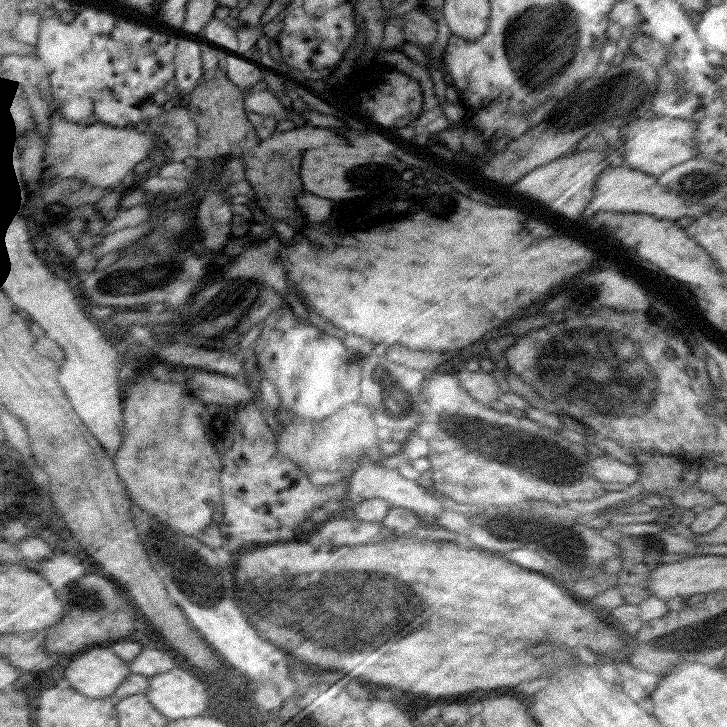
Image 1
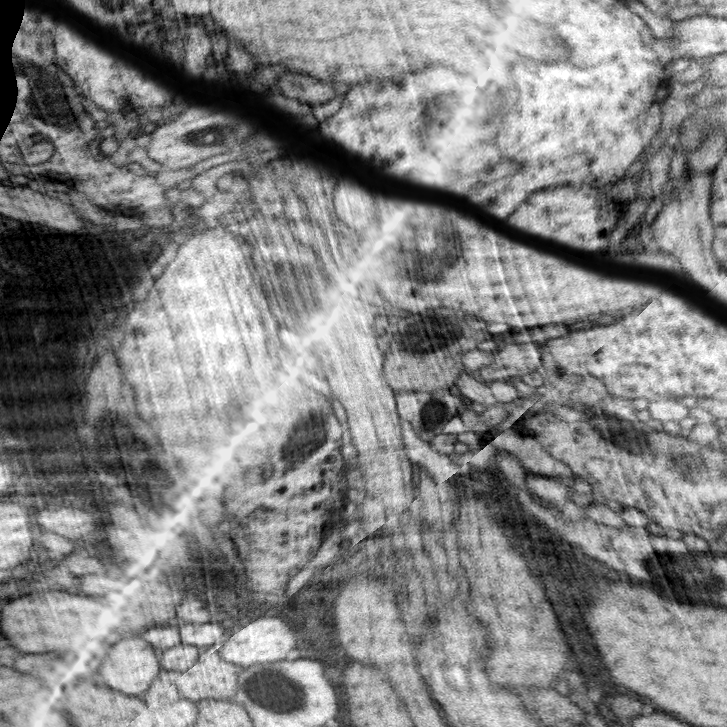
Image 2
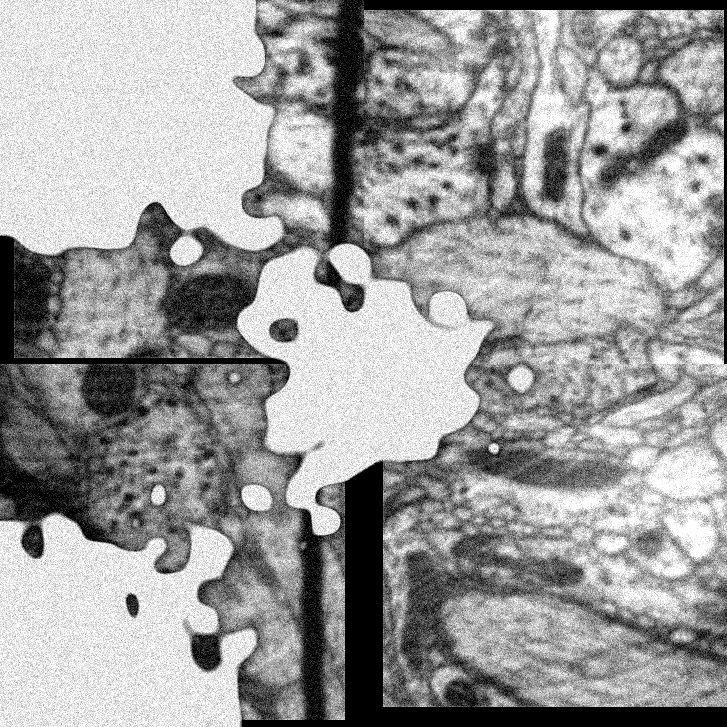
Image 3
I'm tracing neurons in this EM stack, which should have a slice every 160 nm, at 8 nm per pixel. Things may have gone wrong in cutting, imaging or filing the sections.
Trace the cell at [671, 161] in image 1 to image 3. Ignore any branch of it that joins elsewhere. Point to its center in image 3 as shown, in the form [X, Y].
[705, 73]

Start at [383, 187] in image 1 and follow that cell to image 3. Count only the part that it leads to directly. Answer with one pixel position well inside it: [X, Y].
[292, 137]

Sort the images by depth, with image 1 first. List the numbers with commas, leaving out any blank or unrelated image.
1, 2, 3

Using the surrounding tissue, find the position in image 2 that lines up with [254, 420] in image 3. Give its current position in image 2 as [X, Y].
[377, 419]

